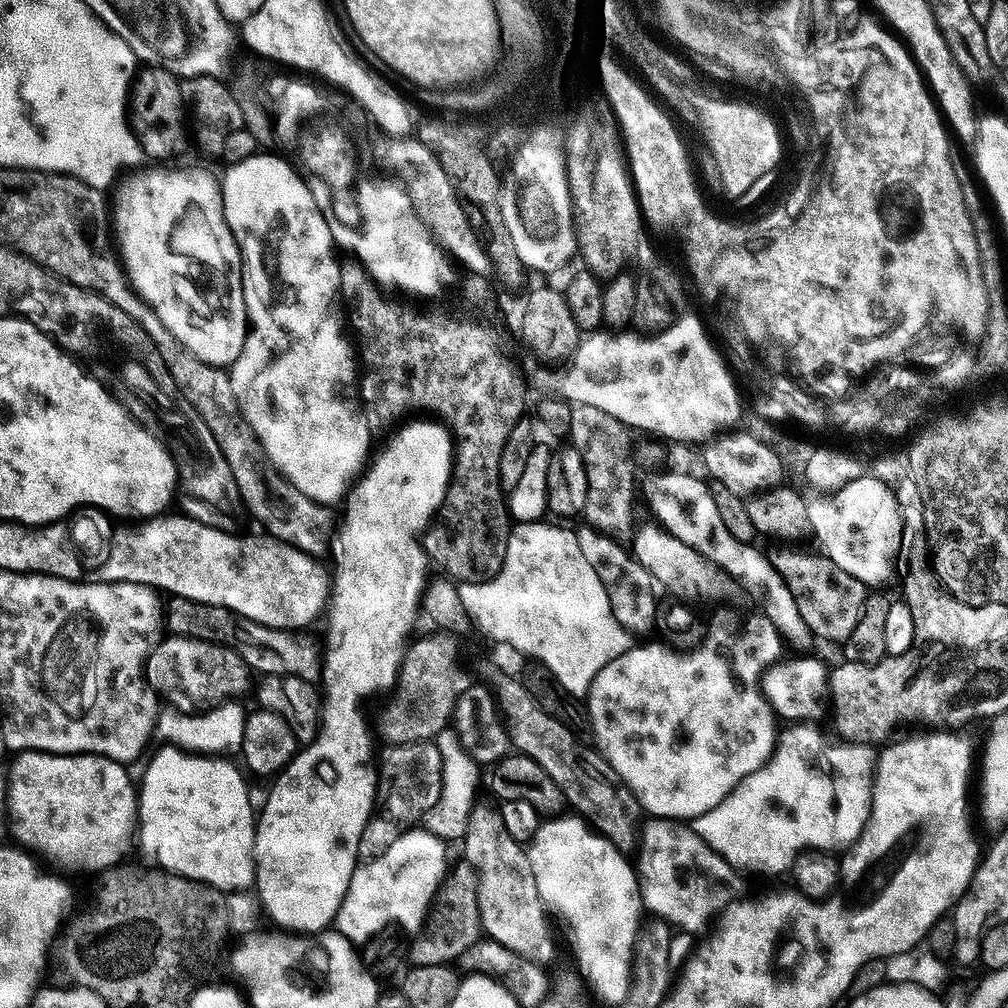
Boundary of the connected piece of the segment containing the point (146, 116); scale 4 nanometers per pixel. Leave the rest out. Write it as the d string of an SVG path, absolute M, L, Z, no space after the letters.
M162 66L141 67L132 77L126 111L128 114L128 123L145 157L151 158L153 156L156 159L153 161L164 162L167 161L164 160L167 156L172 156L175 152L183 150L184 136L186 140L186 109L184 107L184 99L180 93L180 80L173 72L166 71Z

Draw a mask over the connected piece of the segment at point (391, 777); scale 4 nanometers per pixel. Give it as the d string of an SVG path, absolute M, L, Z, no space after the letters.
M435 742L388 746L383 750L384 757L378 760L374 815L358 842L358 857L364 862L386 854L400 835L415 825L412 823L416 819L417 823L427 815L442 794L442 754Z

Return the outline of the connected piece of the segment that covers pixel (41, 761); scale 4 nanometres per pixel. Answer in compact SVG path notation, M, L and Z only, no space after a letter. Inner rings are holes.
M24 750L19 753L20 756L17 758L16 761L12 764L12 769L8 770L6 772L6 775L8 777L8 819L6 821L7 827L12 827L12 836L17 845L21 849L27 850L29 853L37 854L36 852L41 852L42 855L45 856L46 859L49 860L52 864L57 864L60 868L65 868L68 872L96 872L99 873L101 870L108 870L111 869L113 866L119 865L121 861L125 859L124 856L128 852L128 847L131 846L132 840L134 844L134 837L137 835L138 832L138 792L137 789L134 787L134 780L132 784L132 780L130 777L128 777L128 771L129 769L125 767L123 764L119 764L116 760L111 760L110 758L106 758L105 756L94 756L91 754L57 754L55 752L33 752L31 750Z

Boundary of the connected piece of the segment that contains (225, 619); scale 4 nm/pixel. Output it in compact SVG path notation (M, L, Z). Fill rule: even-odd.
M179 598L171 602L173 604L167 607L166 618L177 637L193 636L195 640L209 640L212 644L225 644L227 648L235 648L236 653L258 674L269 672L275 678L297 676L313 682L321 679L322 653L310 637L300 636L304 634L283 628L268 628L265 624L248 620L222 606Z

